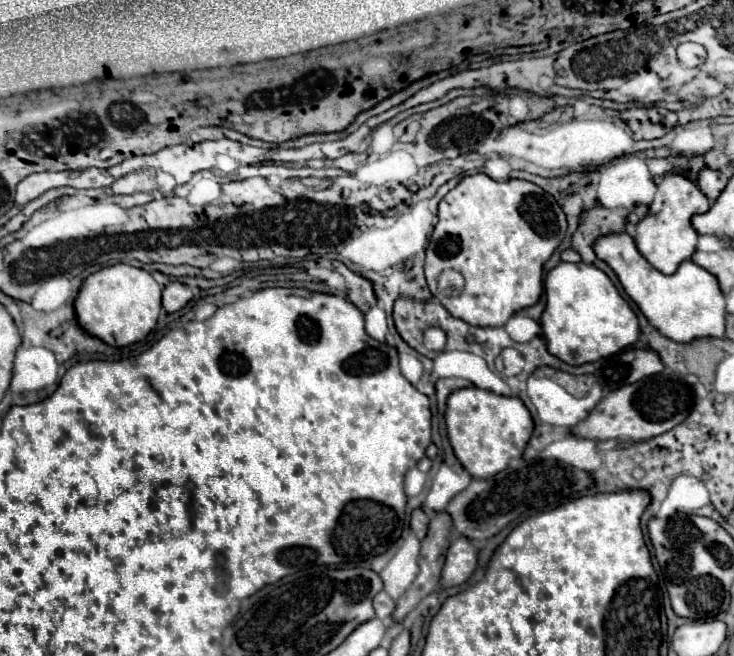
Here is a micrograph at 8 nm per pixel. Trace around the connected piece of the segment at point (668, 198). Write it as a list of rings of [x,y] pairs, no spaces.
[[[666,174],[658,182],[658,192],[654,196],[654,202],[650,204],[648,214],[640,224],[636,224],[636,246],[640,254],[662,274],[674,274],[680,266],[680,262],[688,260],[692,252],[696,250],[698,234],[690,224],[690,218],[694,214],[708,212],[710,202],[708,198],[698,190],[694,182],[690,182],[686,176],[680,174]]]

